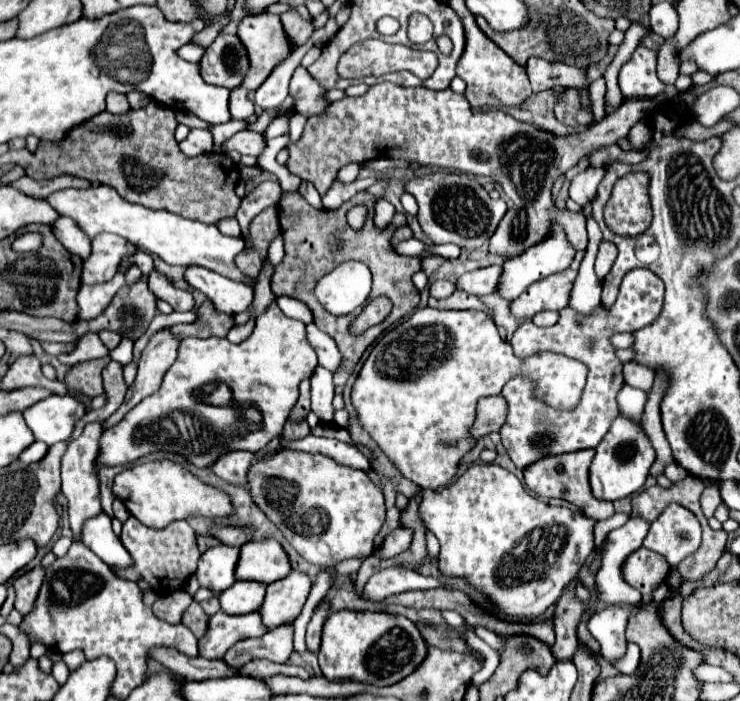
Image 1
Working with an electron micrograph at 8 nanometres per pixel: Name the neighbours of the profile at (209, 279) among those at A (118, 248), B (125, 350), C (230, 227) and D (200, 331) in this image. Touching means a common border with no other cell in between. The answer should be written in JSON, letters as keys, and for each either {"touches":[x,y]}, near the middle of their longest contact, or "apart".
{"A":"apart","B":"apart","C":"apart","D":{"touches":[218,309]}}

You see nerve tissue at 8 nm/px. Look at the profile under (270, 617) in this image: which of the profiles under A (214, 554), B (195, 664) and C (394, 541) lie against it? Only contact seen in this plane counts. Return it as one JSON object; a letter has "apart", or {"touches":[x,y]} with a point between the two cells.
{"A":"apart","B":"apart","C":"apart"}

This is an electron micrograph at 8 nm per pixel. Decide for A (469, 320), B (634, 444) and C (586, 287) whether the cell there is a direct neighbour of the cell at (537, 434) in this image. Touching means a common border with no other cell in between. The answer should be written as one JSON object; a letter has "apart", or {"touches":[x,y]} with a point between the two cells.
{"A":{"touches":[536,383]},"B":{"touches":[607,430]},"C":{"touches":[583,313]}}

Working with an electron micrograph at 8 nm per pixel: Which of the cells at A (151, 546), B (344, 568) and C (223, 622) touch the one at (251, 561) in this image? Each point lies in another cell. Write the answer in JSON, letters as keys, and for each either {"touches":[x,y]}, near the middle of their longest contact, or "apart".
{"A":"apart","B":"apart","C":"apart"}

